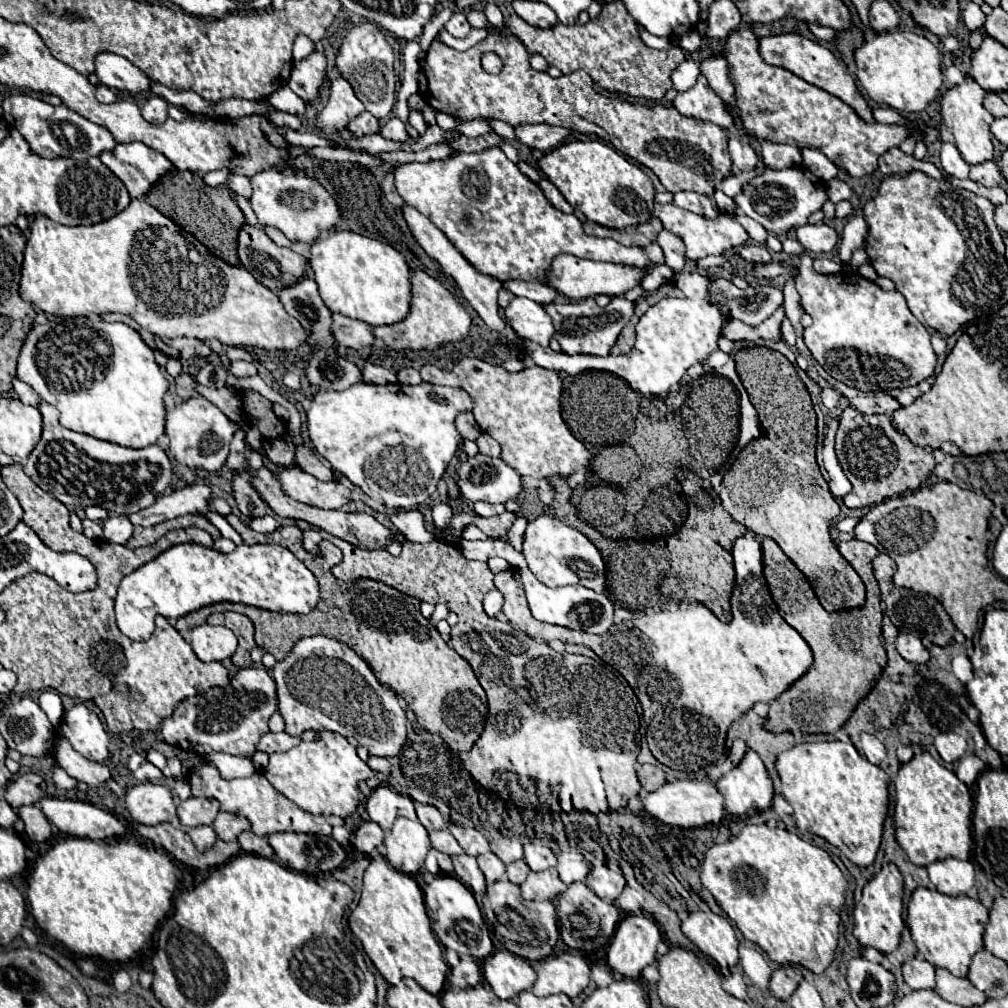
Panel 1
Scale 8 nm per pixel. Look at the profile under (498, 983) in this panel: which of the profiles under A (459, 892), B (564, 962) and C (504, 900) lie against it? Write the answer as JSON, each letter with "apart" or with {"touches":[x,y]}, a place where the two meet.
{"A":{"touches":[487,955]},"B":{"touches":[535,980]},"C":{"touches":[516,954]}}

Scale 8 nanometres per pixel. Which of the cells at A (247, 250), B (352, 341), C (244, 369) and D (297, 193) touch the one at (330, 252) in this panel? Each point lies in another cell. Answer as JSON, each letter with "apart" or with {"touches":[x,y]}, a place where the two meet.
{"A":{"touches":[310,267]},"B":{"touches":[352,317]},"C":"apart","D":{"touches":[322,235]}}

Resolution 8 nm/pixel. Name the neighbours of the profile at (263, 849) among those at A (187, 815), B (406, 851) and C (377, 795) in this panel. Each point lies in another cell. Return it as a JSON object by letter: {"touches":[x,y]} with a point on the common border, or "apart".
{"A":"apart","B":"apart","C":"apart"}

